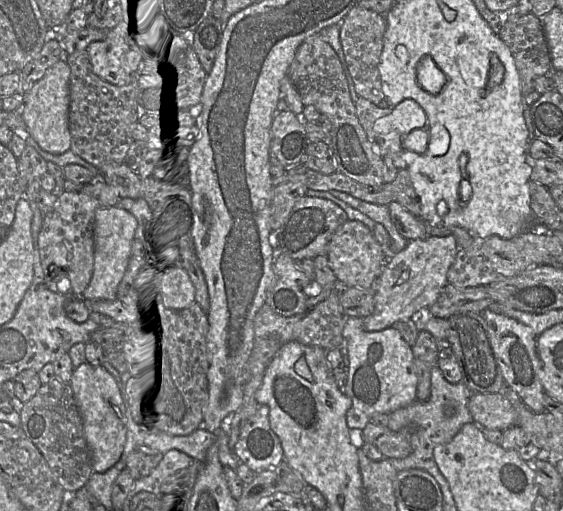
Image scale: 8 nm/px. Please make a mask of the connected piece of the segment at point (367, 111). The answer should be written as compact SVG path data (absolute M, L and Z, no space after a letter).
M363 97L358 98L355 107L358 120L378 153L382 157L390 155L398 170L407 169L407 163L401 156L404 150L403 143L405 144L406 138L411 131L426 126L427 116L422 107L412 99L405 99L395 108L381 109Z

